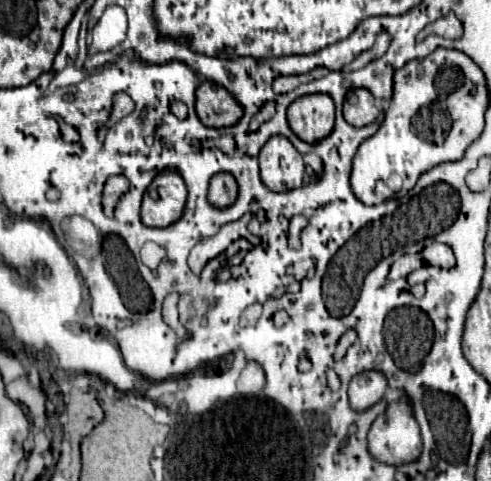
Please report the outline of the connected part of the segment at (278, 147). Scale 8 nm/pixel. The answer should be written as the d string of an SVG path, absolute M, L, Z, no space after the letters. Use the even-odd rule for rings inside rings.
M273 136L259 152L261 180L271 192L299 188L305 174L303 156L285 136Z

